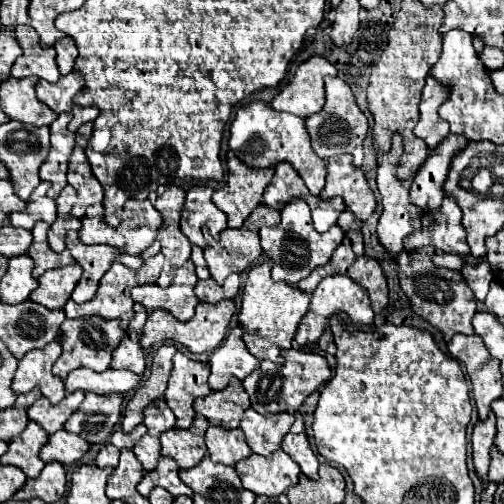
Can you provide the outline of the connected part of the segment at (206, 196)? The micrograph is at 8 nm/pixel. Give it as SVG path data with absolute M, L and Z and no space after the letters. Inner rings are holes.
M193 186L185 196L185 206L181 212L181 232L191 244L207 248L205 234L219 238L227 228L227 216L211 200L213 188Z

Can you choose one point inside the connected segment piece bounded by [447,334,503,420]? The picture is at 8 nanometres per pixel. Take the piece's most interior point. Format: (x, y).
(483, 370)

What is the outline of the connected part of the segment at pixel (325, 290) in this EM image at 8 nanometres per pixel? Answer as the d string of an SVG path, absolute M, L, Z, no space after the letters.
M335 274L335 276L327 276L325 280L319 282L319 286L315 288L315 292L311 294L311 304L309 304L309 312L303 316L303 322L299 322L297 334L295 334L295 342L297 344L311 344L317 342L319 336L323 334L329 316L333 314L345 314L353 324L373 324L373 310L371 310L371 302L369 302L369 294L363 290L363 286L351 282L351 278L343 276L343 274Z

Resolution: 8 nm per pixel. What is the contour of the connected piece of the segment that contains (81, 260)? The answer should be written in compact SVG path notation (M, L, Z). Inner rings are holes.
M71 230L65 234L65 246L75 258L75 262L83 268L83 276L79 284L73 290L73 300L75 302L87 302L95 296L97 284L101 276L111 268L113 262L123 262L125 252L119 250L115 252L111 246L85 246L77 238L77 230Z

